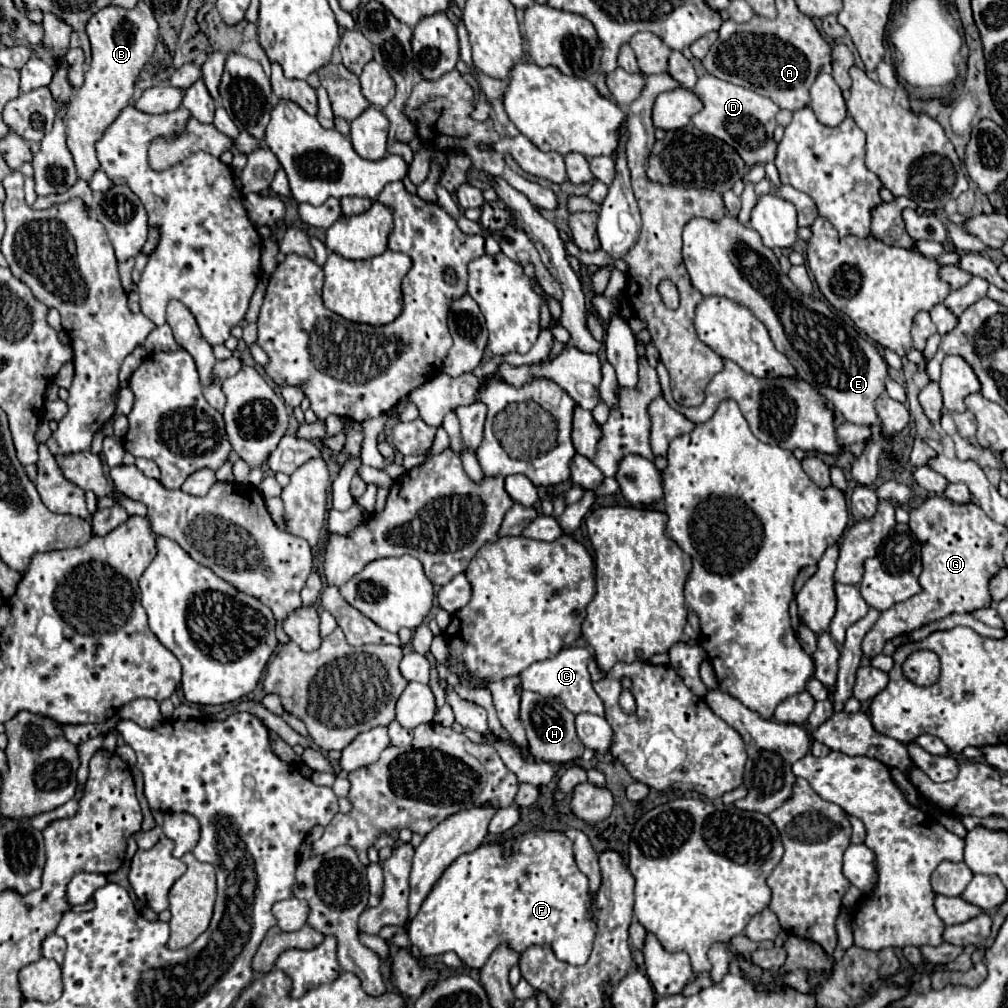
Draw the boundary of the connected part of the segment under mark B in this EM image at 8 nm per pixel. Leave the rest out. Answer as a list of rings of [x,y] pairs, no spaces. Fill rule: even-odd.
[[[139,1],[135,9],[123,9],[123,7],[105,7],[99,9],[87,23],[87,35],[91,41],[91,65],[85,73],[85,83],[79,87],[79,91],[75,91],[75,95],[69,101],[67,107],[67,117],[65,117],[65,125],[67,125],[67,147],[75,159],[75,167],[77,167],[77,175],[79,179],[91,179],[93,173],[99,169],[99,161],[97,161],[97,151],[95,151],[95,143],[103,137],[103,131],[107,131],[107,127],[119,117],[119,111],[123,111],[123,107],[129,105],[131,95],[133,95],[133,85],[135,79],[139,75],[139,71],[143,69],[143,65],[151,59],[155,43],[157,43],[157,21],[153,17],[153,11]]]

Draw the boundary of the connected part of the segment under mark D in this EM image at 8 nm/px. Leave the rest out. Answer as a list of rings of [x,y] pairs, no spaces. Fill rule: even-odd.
[[[709,73],[697,81],[693,91],[701,97],[705,105],[703,111],[691,117],[691,123],[699,131],[707,135],[715,135],[717,139],[723,139],[727,145],[731,145],[739,153],[739,157],[745,161],[747,167],[753,167],[757,163],[767,165],[775,159],[777,141],[773,139],[773,131],[777,127],[775,115],[779,107],[769,97],[763,97],[751,89],[721,81]]]

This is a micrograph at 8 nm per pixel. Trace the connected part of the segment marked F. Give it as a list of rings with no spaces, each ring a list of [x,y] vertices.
[[[535,827],[535,829],[529,829],[527,833],[523,833],[523,835],[519,835],[515,839],[515,843],[511,845],[511,853],[505,853],[503,843],[487,843],[487,845],[481,845],[475,851],[471,851],[471,853],[461,855],[459,859],[455,859],[455,863],[451,863],[451,867],[447,867],[447,871],[443,871],[443,875],[435,881],[435,887],[429,891],[429,895],[423,901],[419,913],[409,921],[407,935],[409,935],[411,943],[415,947],[419,947],[421,955],[431,957],[431,955],[439,955],[439,953],[445,953],[445,951],[455,951],[459,955],[459,959],[467,967],[475,967],[475,969],[481,969],[487,963],[487,959],[491,957],[491,953],[499,945],[503,945],[503,943],[509,945],[509,949],[513,949],[517,953],[523,953],[523,951],[527,951],[527,947],[535,947],[535,945],[551,947],[551,951],[557,955],[559,961],[565,961],[565,963],[571,963],[571,965],[583,965],[589,959],[589,955],[591,955],[591,945],[593,945],[593,937],[595,937],[595,899],[593,899],[593,895],[589,891],[589,879],[587,879],[587,875],[583,875],[579,871],[579,867],[575,865],[571,839],[567,839],[567,835],[563,831]]]

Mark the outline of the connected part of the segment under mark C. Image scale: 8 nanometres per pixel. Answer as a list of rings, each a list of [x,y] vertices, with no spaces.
[[[565,647],[561,649],[555,657],[533,663],[531,667],[527,667],[519,677],[521,677],[521,685],[527,691],[535,691],[543,697],[555,697],[559,699],[571,713],[579,715],[579,713],[595,713],[595,715],[603,715],[605,707],[603,701],[597,697],[597,693],[591,687],[591,677],[587,671],[587,661],[589,661],[589,651],[585,647]]]

